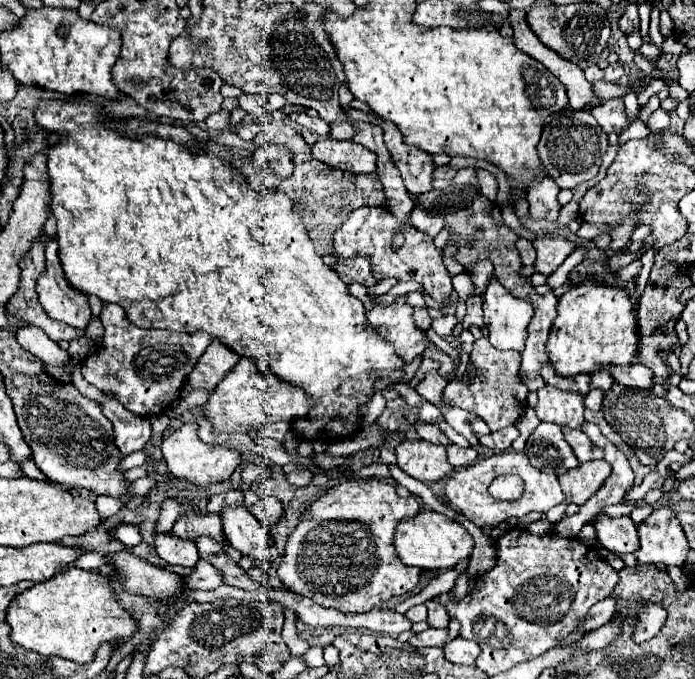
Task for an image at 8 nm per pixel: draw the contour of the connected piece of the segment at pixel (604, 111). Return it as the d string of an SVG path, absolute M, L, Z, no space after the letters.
M610 99L604 101L600 107L594 107L590 111L604 133L622 133L628 127L628 117L624 113L622 99Z

